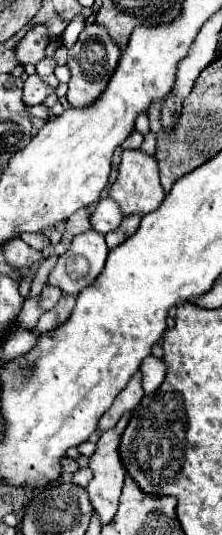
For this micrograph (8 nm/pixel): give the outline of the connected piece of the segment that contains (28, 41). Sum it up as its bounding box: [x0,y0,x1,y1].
[16,25,50,65]

